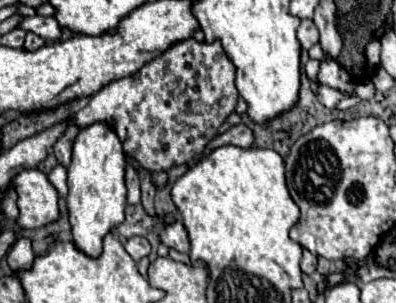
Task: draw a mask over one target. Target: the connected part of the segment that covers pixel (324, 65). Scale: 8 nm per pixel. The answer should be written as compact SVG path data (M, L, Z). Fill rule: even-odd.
M322 60L320 62L318 80L320 80L320 84L336 88L336 90L342 90L342 92L354 88L354 84L350 82L348 72L338 62L334 62L334 60Z

